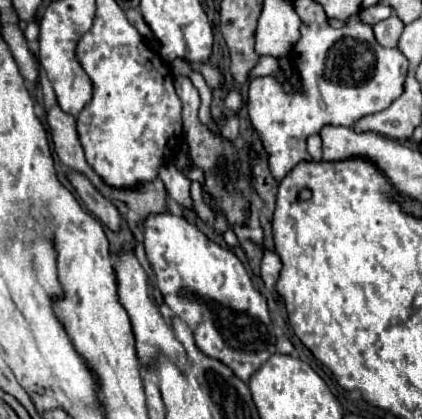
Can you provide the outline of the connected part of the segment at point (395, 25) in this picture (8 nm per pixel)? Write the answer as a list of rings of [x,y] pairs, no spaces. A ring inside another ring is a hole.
[[[390,16],[382,22],[378,22],[374,26],[374,34],[376,34],[376,40],[382,44],[382,46],[398,46],[398,40],[400,40],[400,34],[404,30],[404,24],[398,16]]]

